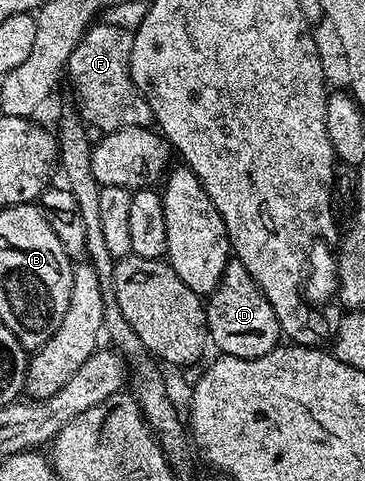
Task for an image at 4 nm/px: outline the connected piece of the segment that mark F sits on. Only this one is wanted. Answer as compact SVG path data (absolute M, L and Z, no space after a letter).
M96 22L84 33L70 54L66 80L72 83L78 115L85 125L107 134L123 128L152 128L152 111L130 74L132 32L122 26Z

